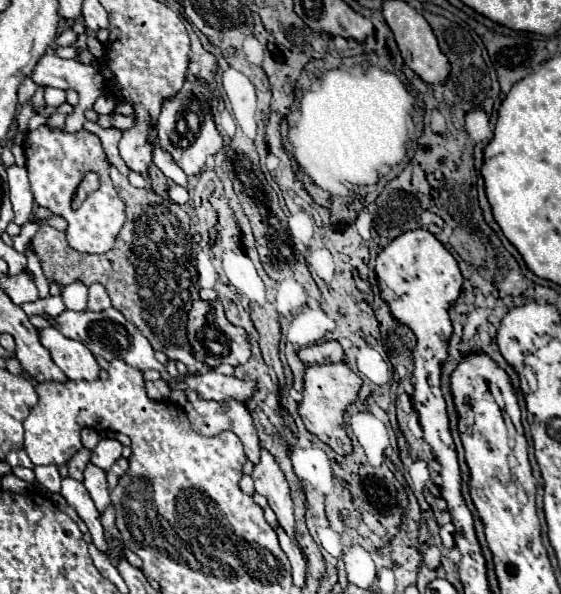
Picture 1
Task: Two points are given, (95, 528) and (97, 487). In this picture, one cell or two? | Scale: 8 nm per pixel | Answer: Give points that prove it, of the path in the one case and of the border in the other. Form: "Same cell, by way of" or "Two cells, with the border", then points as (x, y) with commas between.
Two cells, with the border (83, 482), (84, 486), (86, 487), (86, 490), (90, 493), (91, 499), (94, 501), (95, 507), (98, 509), (98, 512), (101, 513)

